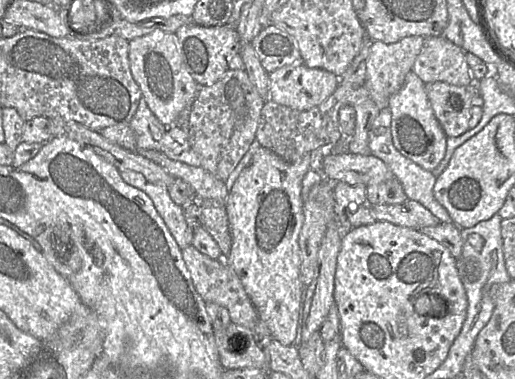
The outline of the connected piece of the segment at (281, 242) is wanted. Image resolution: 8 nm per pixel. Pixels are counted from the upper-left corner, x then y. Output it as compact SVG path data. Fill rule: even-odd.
M260 147L229 190L224 207L232 245L225 262L240 278L259 319L258 335L294 346L303 297L298 239L304 223L302 182L310 170L320 172L316 153L288 163Z

